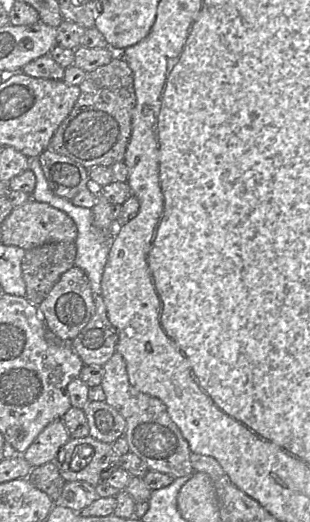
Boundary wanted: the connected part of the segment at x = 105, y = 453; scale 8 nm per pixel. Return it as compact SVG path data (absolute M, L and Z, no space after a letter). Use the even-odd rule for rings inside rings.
M87 436L84 438L70 438L69 441L59 449L55 459L51 462L58 467L60 475L66 482L85 481L96 486L103 482L106 477L106 472L109 473L113 468L120 467L119 461L121 455L122 454L117 452L111 444Z

